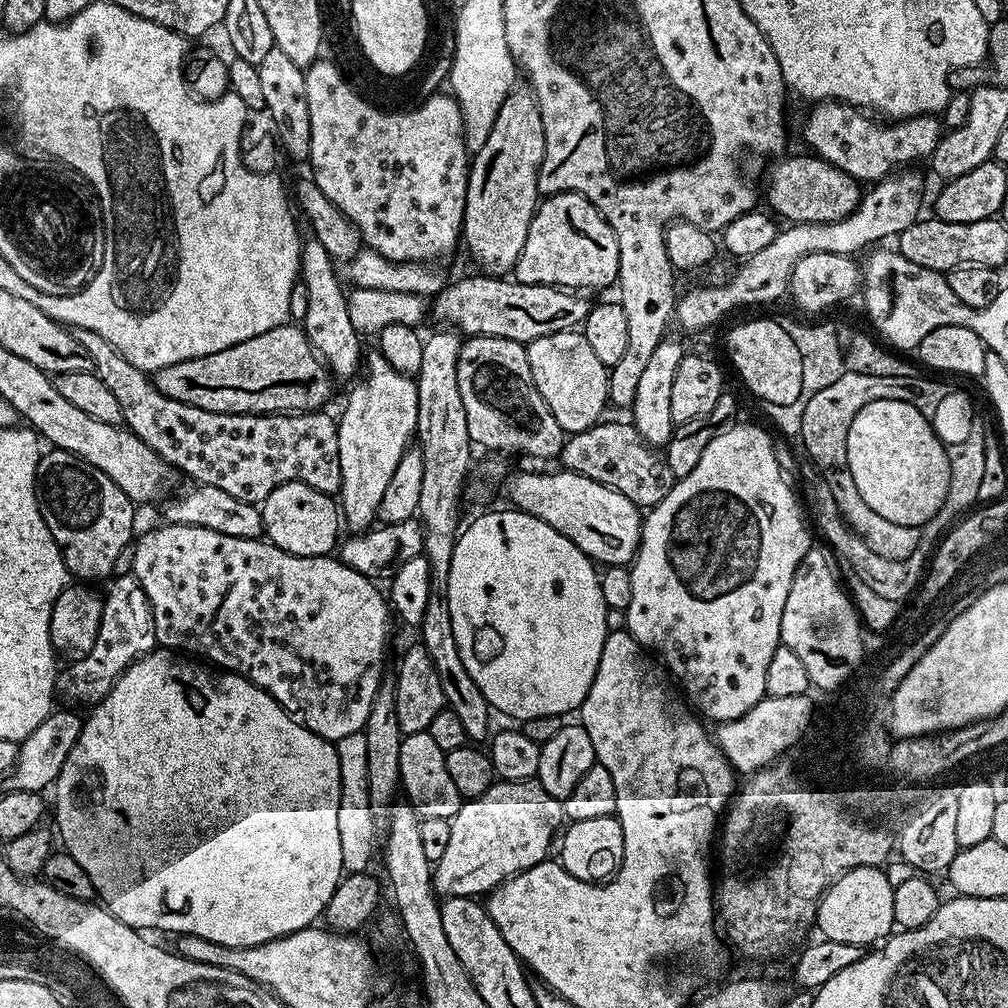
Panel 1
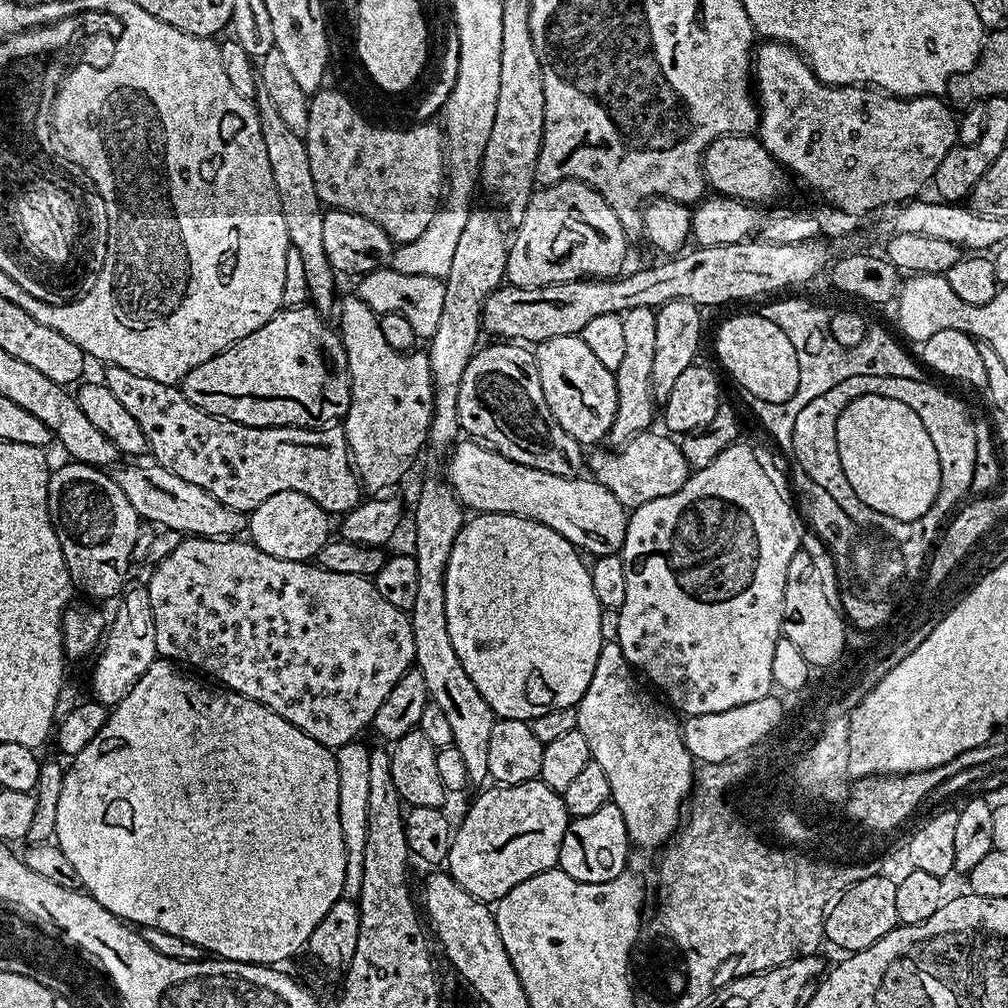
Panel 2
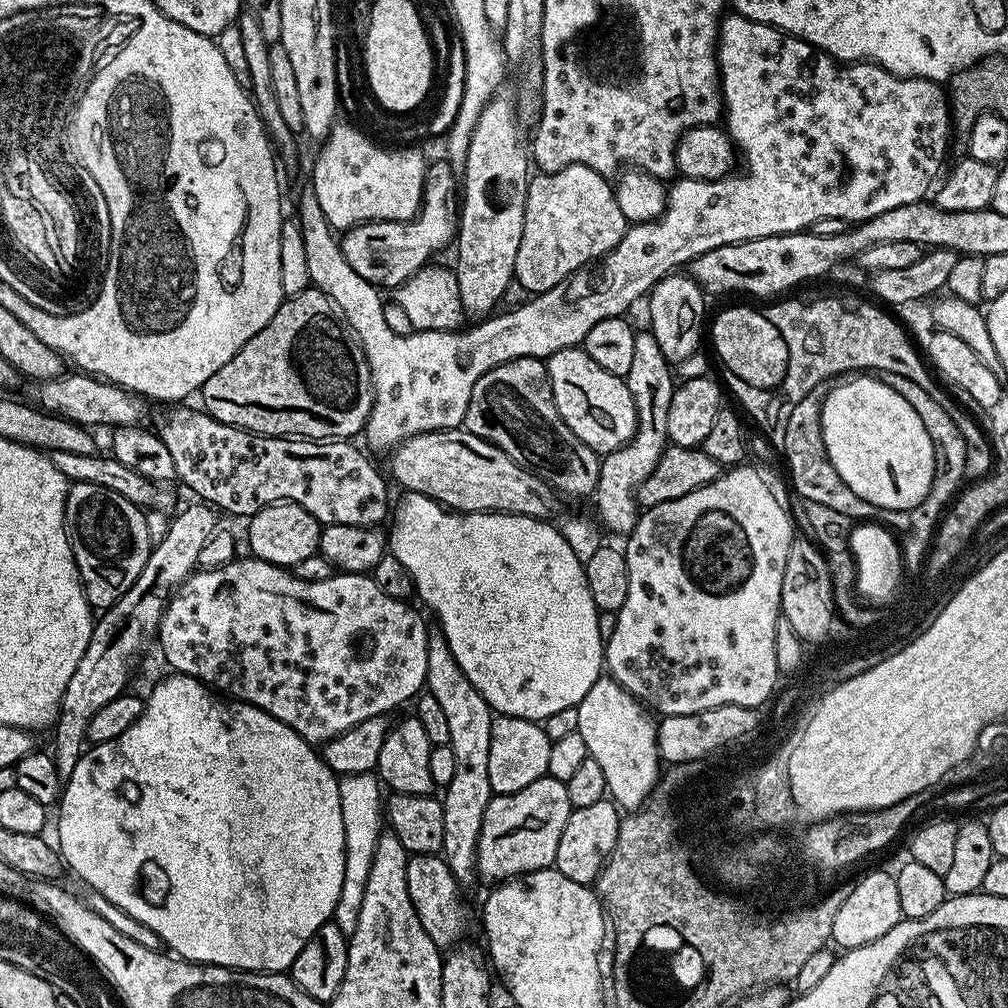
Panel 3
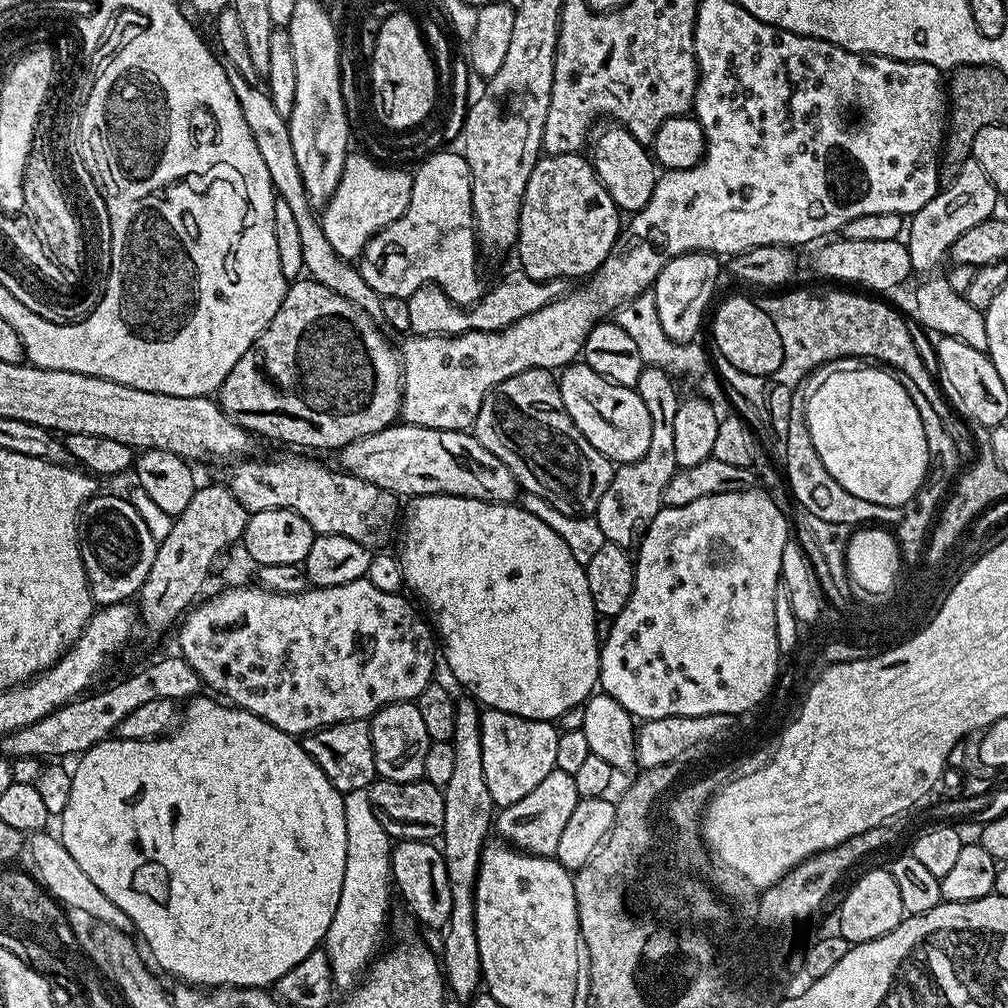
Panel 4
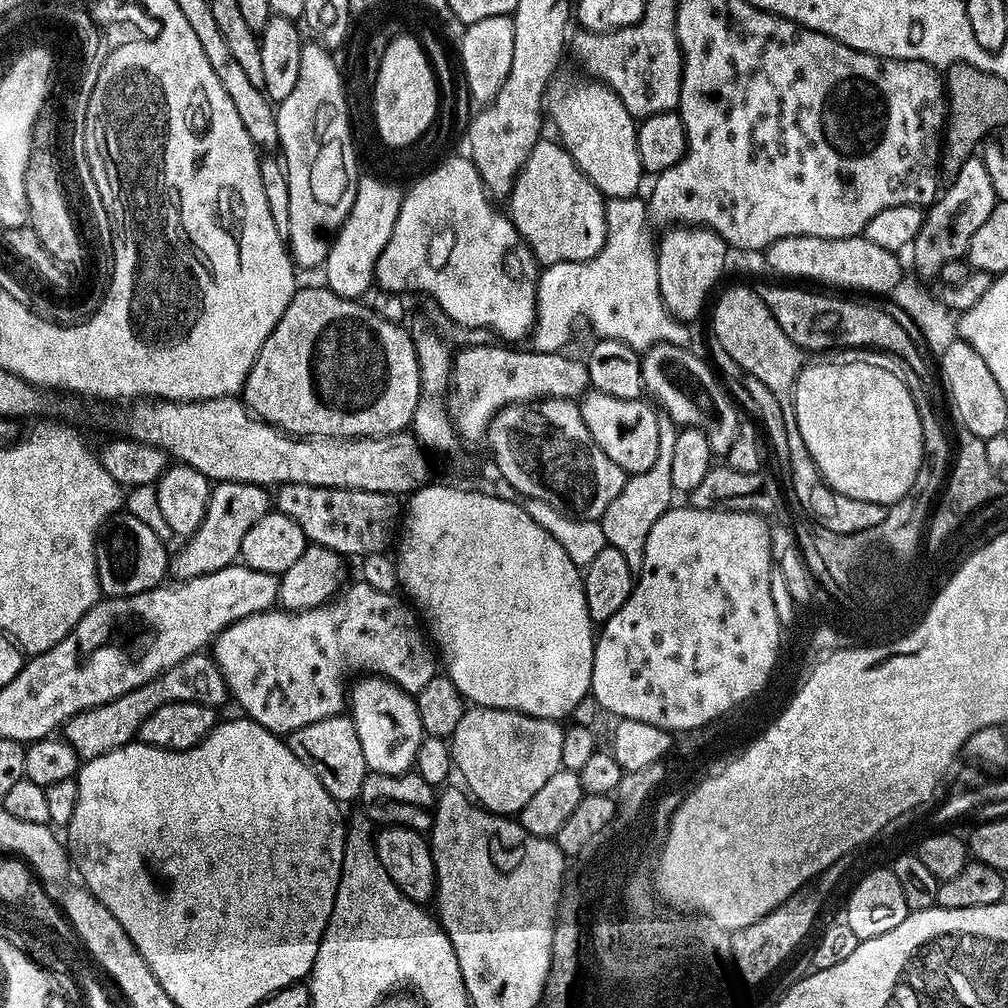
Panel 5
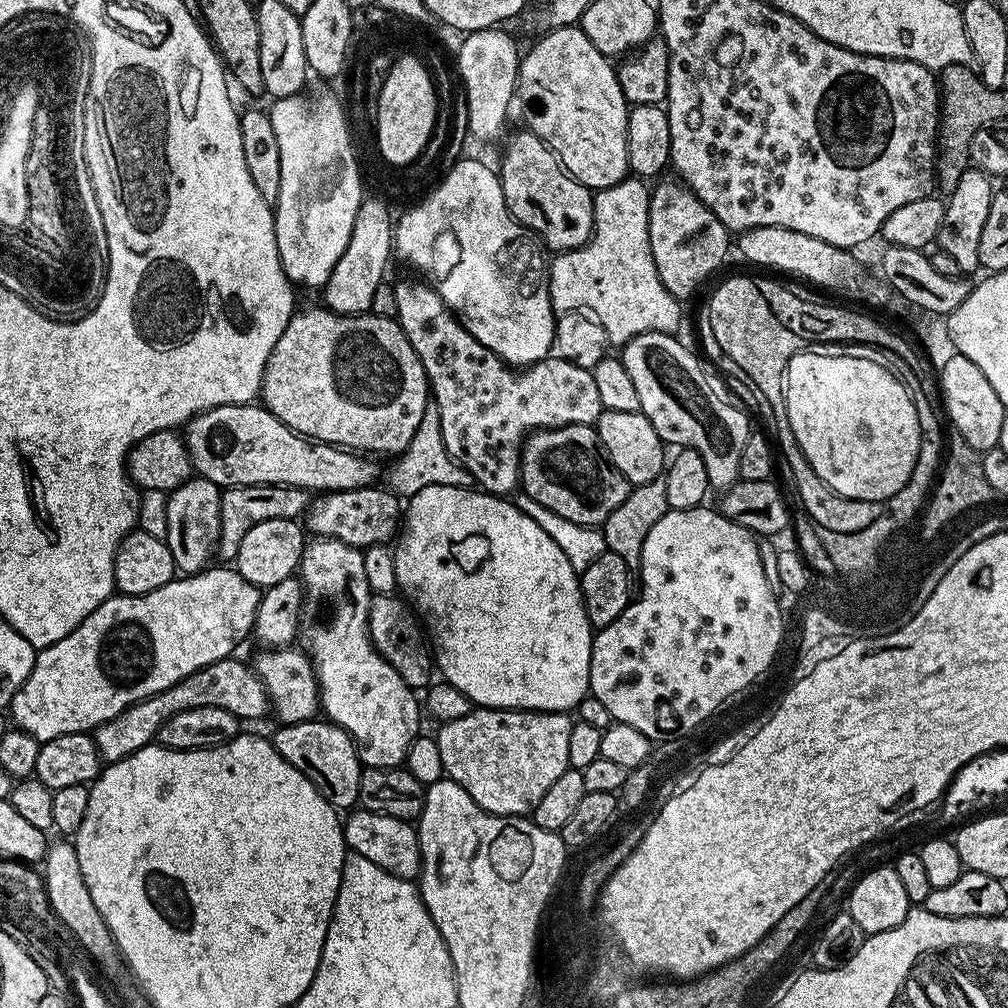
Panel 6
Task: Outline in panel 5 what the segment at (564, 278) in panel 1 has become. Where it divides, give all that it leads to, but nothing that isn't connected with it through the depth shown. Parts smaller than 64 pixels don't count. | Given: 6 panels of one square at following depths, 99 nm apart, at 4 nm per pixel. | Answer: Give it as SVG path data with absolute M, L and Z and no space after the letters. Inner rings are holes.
M541 138L530 150L510 197L512 225L544 266L589 260L606 242L605 196L582 174L563 144L552 140Z

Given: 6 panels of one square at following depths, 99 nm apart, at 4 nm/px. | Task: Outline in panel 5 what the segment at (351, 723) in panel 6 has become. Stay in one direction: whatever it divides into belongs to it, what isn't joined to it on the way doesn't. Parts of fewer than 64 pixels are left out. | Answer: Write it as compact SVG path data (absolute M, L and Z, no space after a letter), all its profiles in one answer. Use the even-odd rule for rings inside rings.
M361 675L350 688L350 715L354 730L358 730L358 742L362 742L362 758L366 758L369 772L402 774L413 771L418 746L422 746L425 738L413 693L404 692L382 676Z

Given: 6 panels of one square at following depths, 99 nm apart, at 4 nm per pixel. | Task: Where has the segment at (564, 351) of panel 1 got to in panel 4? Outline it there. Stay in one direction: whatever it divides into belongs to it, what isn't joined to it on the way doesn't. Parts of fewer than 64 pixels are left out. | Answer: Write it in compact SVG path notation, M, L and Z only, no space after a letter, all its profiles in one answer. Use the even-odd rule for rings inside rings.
M583 362L569 364L563 369L558 383L566 414L570 414L574 426L578 426L586 442L590 442L590 446L594 446L594 450L601 452L613 465L634 462L650 450L650 410L646 410L646 402L642 402L635 388L610 382Z

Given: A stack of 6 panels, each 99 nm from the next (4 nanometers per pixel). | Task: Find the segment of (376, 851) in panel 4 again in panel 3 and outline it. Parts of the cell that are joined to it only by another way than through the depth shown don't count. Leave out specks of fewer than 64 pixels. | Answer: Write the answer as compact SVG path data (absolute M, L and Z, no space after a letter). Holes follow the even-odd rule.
M375 771L350 774L339 777L338 794L342 802L342 830L344 831L344 873L342 874L342 894L338 894L334 923L345 934L352 933L358 926L358 916L362 910L363 895L366 894L366 880L370 874L370 862L374 862L374 846L384 828L386 804L380 800L381 781Z

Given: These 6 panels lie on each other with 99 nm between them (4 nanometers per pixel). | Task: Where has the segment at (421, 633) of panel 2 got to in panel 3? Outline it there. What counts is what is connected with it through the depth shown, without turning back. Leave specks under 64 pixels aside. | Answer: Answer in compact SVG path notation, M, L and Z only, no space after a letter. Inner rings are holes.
M439 630L429 631L426 666L426 692L442 705L442 711L446 713L446 726L450 730L448 745L454 750L454 779L448 784L452 804L450 800L450 814L446 818L442 837L442 855L461 889L468 890L478 880L476 851L482 830L482 816L486 814L486 806L494 795L490 786L490 730L494 713L486 698L478 694L470 678L462 674L443 632Z

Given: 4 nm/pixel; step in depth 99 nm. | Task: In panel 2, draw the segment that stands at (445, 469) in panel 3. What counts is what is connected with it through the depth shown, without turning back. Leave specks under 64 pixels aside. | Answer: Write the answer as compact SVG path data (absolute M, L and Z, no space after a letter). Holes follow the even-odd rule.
M471 438L461 439L451 449L447 460L446 479L460 503L473 513L493 512L537 520L592 558L617 555L624 547L629 513L597 480L546 474L546 470L522 466Z

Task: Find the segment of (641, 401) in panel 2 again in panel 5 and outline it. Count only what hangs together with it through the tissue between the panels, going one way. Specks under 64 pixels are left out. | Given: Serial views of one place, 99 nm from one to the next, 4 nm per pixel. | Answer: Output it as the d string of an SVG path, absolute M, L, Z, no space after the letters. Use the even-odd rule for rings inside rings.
M663 414L657 415L656 421L658 422L658 458L654 458L654 466L650 466L650 470L631 473L625 479L622 490L618 490L618 498L614 498L610 506L606 506L599 519L607 547L619 550L625 556L633 574L638 574L642 570L646 554L646 538L650 538L650 530L654 530L654 522L658 522L658 518L662 518L662 514L666 514L674 504L670 470L674 466L674 442L678 425L669 416Z

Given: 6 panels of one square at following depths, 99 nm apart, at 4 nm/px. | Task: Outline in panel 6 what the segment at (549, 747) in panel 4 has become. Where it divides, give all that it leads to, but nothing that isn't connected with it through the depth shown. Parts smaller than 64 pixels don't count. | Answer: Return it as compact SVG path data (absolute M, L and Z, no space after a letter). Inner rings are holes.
M473 707L472 712L466 714L466 718L454 718L454 722L440 724L438 728L440 732L435 733L438 750L442 754L445 777L458 782L458 786L462 786L462 790L466 790L466 794L470 794L470 798L474 798L474 802L478 802L478 806L482 806L482 810L493 812L495 816L524 816L531 813L536 804L542 802L542 794L546 794L546 790L550 790L550 786L554 786L554 782L558 782L558 778L562 778L562 774L569 771L570 734L572 733L573 723L573 717L563 712L533 712L531 710L513 710L510 708Z

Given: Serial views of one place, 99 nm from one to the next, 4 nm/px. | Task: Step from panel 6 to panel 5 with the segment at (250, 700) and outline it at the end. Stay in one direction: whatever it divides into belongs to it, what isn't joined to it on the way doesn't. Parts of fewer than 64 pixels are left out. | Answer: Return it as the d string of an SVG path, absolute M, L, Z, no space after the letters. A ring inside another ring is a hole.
M196 652L193 656L182 658L178 666L170 666L158 678L122 694L122 698L114 698L114 702L106 702L102 706L94 706L82 714L74 714L62 729L63 739L80 756L81 761L102 758L102 754L110 754L110 750L118 750L122 746L136 740L136 732L161 706L170 702L198 702L214 709L221 707L223 700L229 699L228 687L222 678L222 670L212 661L211 655Z

